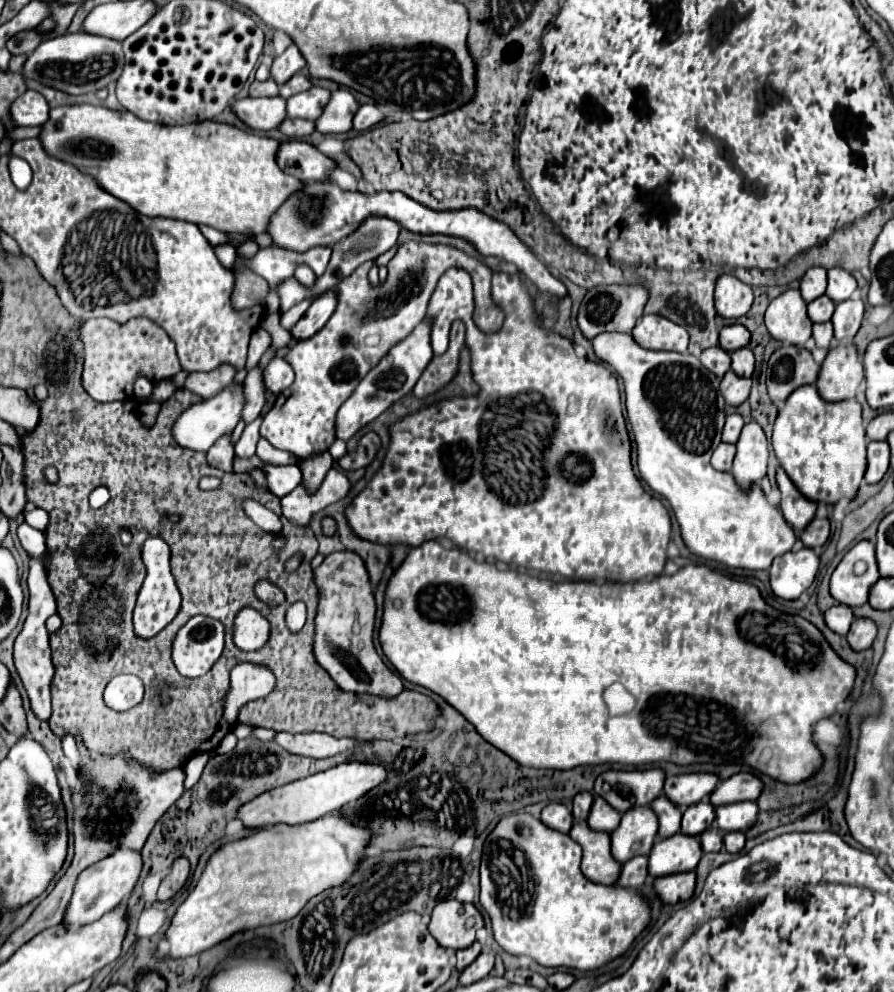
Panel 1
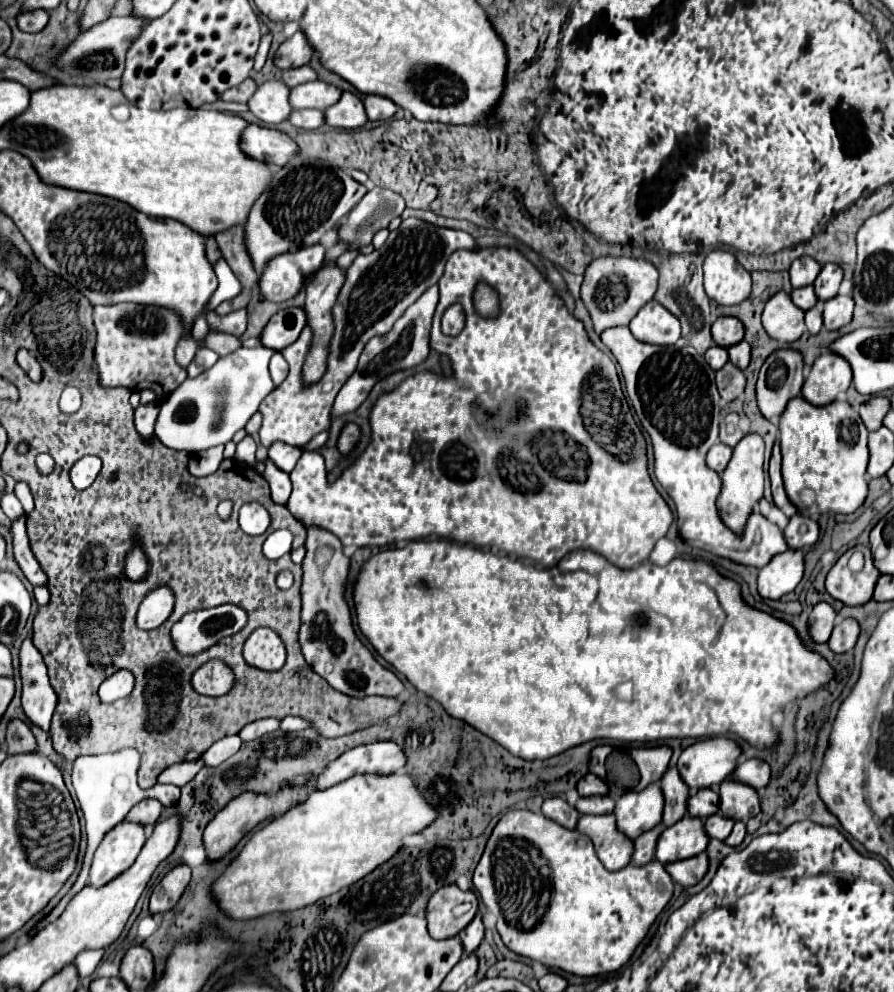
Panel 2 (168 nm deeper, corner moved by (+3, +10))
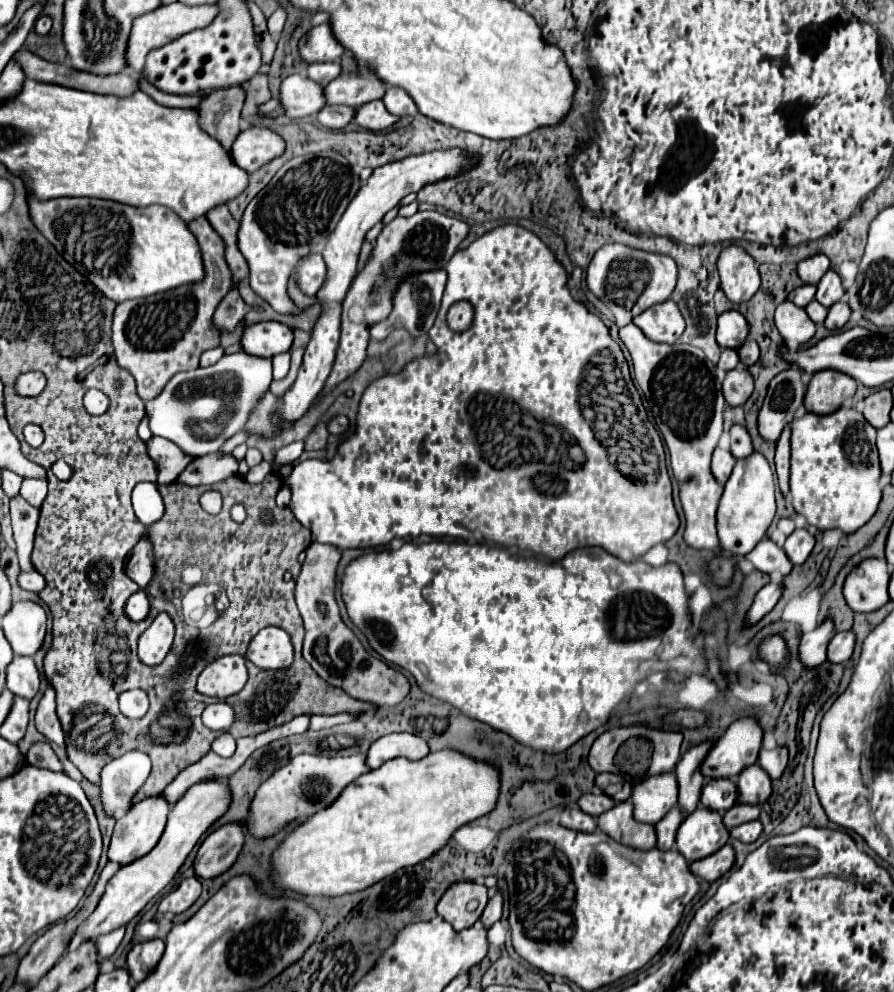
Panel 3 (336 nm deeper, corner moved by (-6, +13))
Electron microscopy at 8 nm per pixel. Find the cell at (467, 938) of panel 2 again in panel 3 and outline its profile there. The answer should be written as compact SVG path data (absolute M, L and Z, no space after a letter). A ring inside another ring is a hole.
M496 891L494 897L490 897L480 921L484 927L492 927L500 917L502 917L502 905L504 905L504 899L502 899L502 893Z

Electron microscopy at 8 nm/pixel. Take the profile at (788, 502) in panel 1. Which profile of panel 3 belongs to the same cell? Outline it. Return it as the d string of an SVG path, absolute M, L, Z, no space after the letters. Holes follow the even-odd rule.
M790 425L784 427L778 443L776 443L776 473L780 481L780 489L788 495L788 473L790 473Z

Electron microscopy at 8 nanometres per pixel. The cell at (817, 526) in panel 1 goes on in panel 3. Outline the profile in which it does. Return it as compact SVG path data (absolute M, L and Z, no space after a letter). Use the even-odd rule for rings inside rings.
M796 529L796 531L784 541L784 547L782 547L782 549L784 549L784 553L788 553L786 557L788 557L794 565L802 565L802 563L808 559L812 547L814 547L814 537L812 537L808 531L804 531L804 529Z

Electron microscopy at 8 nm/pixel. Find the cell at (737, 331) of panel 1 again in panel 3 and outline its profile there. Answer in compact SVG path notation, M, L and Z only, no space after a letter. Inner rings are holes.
M726 311L718 315L716 341L722 349L738 349L748 335L748 323L738 311Z

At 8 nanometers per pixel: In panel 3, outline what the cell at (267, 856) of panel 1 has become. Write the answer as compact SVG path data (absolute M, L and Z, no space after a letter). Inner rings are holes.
M456 749L428 753L420 761L390 759L382 767L360 775L344 793L312 819L302 821L272 855L274 883L302 895L338 897L362 891L404 867L414 867L448 845L454 831L462 825L494 811L500 795L500 773L494 765L474 761Z

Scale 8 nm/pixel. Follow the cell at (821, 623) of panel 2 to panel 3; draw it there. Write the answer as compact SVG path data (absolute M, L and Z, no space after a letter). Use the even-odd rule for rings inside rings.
M826 619L814 631L802 635L798 645L798 659L804 665L804 669L816 669L826 661L826 647L832 637L832 631L834 625L830 619Z

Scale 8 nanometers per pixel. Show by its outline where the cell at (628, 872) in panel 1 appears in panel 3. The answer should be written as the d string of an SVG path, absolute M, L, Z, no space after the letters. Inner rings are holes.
M676 805L664 815L664 819L660 823L656 823L656 835L658 835L658 845L656 847L658 849L670 849L674 845L676 831L678 831L680 823L684 821L684 817L686 817L684 811Z

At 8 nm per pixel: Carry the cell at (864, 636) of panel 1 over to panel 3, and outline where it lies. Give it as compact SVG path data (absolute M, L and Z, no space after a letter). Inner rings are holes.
M852 631L836 633L832 637L832 641L828 643L826 659L830 663L844 663L844 661L848 661L852 657L852 649L854 649L854 633Z

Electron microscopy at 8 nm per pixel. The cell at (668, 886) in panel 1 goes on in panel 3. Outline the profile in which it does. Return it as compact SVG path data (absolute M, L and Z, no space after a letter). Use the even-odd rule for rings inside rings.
M726 843L722 849L718 849L716 853L708 855L706 859L700 859L700 861L694 861L690 865L692 873L706 879L706 881L716 881L720 879L724 873L730 871L730 867L734 865L736 861L736 853L732 849L732 843Z

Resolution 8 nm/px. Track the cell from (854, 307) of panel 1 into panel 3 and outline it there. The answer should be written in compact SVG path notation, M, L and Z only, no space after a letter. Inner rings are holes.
M840 301L828 309L828 317L826 317L824 325L830 331L840 331L848 323L848 319L850 319L850 307L844 301Z

